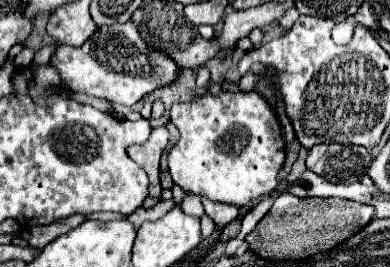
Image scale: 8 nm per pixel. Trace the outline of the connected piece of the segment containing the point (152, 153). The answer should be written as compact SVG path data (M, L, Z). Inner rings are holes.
M165 126L153 128L151 136L143 144L135 144L127 148L127 154L147 172L149 176L149 196L161 198L161 186L159 186L159 160L161 152L169 144L169 132Z

